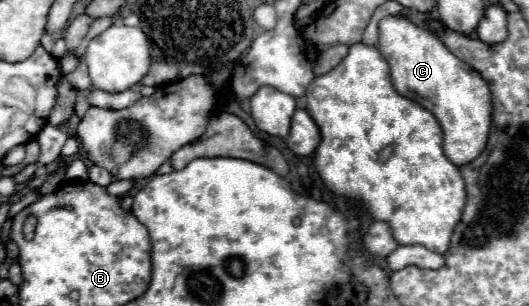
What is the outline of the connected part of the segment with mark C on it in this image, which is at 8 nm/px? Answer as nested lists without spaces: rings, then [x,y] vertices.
[[[386,16],[378,24],[380,30],[380,54],[390,66],[394,90],[412,92],[414,98],[430,110],[444,132],[444,154],[456,164],[472,162],[488,140],[488,128],[492,122],[492,102],[488,84],[482,76],[454,56],[428,28],[420,28],[406,18]]]

